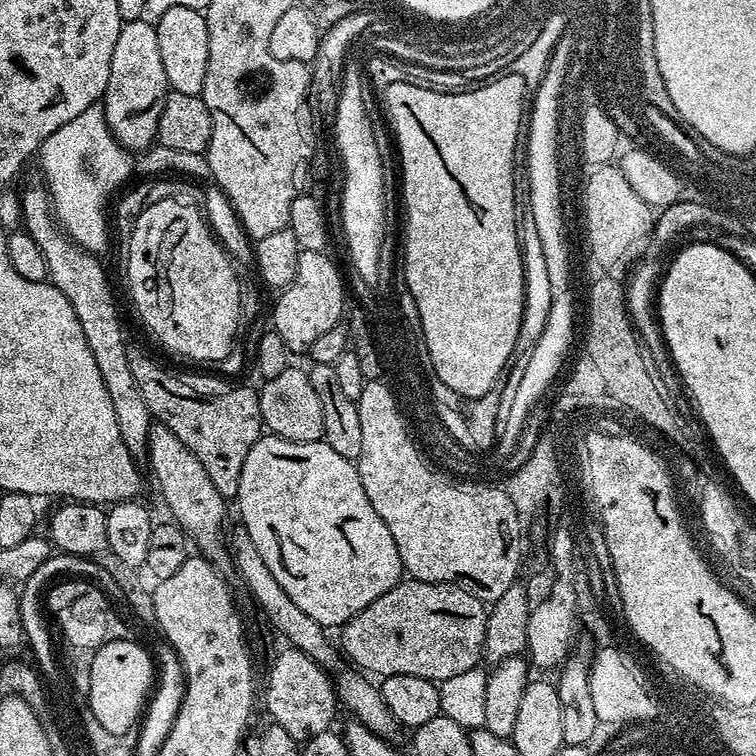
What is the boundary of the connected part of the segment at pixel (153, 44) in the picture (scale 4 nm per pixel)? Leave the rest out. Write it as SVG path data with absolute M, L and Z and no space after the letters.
M145 18L124 24L118 34L118 43L114 45L110 82L102 97L104 117L119 144L129 150L153 147L169 91L166 70L162 67L162 50L158 50L155 23Z

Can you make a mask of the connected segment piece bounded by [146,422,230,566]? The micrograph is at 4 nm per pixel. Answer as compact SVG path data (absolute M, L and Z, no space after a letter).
M156 422L148 429L148 450L146 453L146 461L152 466L152 476L156 479L156 484L160 487L160 496L168 503L168 508L172 511L171 519L181 528L184 535L188 537L193 545L198 547L199 555L206 560L211 560L217 566L224 566L229 563L230 548L226 543L226 528L224 532L224 515L227 514L226 497L218 490L218 486L214 486L214 482L210 478L210 474L206 474L206 466L202 466L202 462L198 462L198 458L194 458L194 454L190 450L190 446L186 446L186 442L182 442L182 438L178 438L178 434L174 434L174 430L170 430L164 424Z

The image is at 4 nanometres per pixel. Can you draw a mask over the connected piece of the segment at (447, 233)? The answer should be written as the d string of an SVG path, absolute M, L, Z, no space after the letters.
M500 80L500 84L494 86L482 86L482 90L470 90L470 94L462 94L460 96L443 96L442 94L434 94L434 90L422 90L418 86L406 86L404 82L394 82L386 87L382 93L384 99L384 112L388 115L388 120L392 123L392 132L396 135L396 144L400 147L400 166L399 171L402 173L402 208L408 211L408 233L405 231L402 236L402 275L404 283L408 285L410 294L414 298L414 303L418 308L418 316L421 319L422 334L426 338L426 350L430 350L430 362L434 362L434 370L438 374L438 378L442 378L442 382L446 382L447 386L454 390L459 396L466 394L475 394L476 392L484 392L484 386L492 384L492 376L494 370L500 369L502 363L502 354L508 354L508 348L512 348L512 336L516 336L516 320L520 320L520 279L524 276L524 258L522 255L522 236L518 231L518 221L516 219L516 203L514 202L514 158L518 155L516 148L516 139L521 139L522 124L520 128L520 120L524 120L526 113L520 108L520 80Z

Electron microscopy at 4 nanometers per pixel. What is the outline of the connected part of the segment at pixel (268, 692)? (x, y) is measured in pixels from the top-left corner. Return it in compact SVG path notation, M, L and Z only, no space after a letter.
M284 646L284 649L273 658L272 665L268 668L268 685L265 688L263 685L262 688L262 704L263 700L268 707L267 719L271 723L282 726L282 730L286 730L286 734L290 734L290 738L298 742L306 742L318 734L329 731L333 727L332 719L335 718L336 712L338 713L333 677L325 669L320 668L318 662L309 658L302 649L291 646Z

